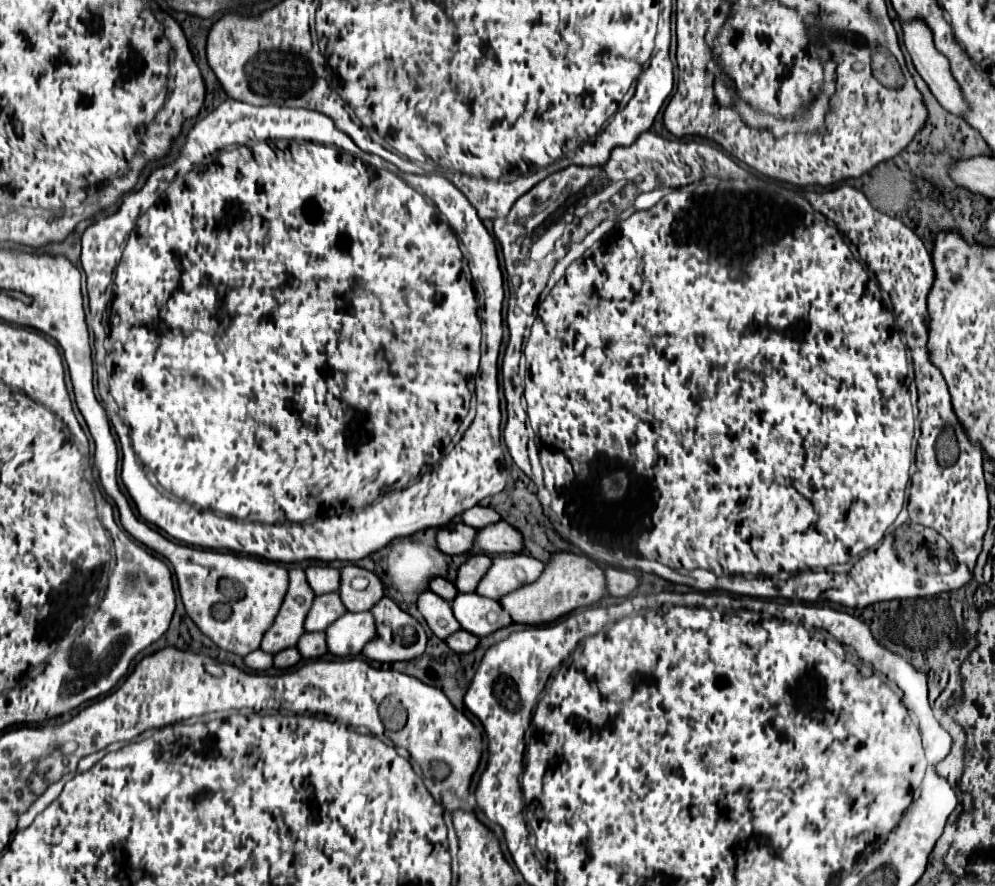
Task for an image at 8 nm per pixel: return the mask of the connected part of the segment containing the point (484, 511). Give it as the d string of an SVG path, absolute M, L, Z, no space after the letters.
M474 506L470 510L466 510L462 514L462 520L464 524L472 526L472 528L486 528L486 524L494 524L494 522L500 522L500 514L492 508L484 508L484 506Z

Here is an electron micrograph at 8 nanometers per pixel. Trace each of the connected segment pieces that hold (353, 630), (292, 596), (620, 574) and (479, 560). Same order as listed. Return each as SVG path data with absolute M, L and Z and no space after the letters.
M348 612L338 618L326 630L328 650L334 656L358 656L364 650L364 644L376 636L376 622L370 612Z
M302 568L290 570L290 588L282 602L280 614L276 616L272 628L264 634L262 650L264 652L282 652L284 648L294 648L304 630L304 620L308 616L308 608L312 608L312 600L316 594L308 588L308 580Z
M606 568L606 580L608 580L608 592L618 598L630 596L640 586L640 580L634 574L620 568Z
M470 556L458 570L456 588L460 592L476 592L476 584L484 578L484 572L488 572L488 564L492 564L492 558L488 556Z

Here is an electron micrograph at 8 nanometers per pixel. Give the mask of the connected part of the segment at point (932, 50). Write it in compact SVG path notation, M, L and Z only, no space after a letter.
M900 20L900 24L902 24L902 32L904 32L904 46L906 46L918 74L928 84L930 92L936 96L936 100L942 104L942 108L946 108L954 116L964 118L968 114L968 102L964 102L964 94L960 92L960 86L950 72L948 58L936 50L928 24L924 24L924 20Z

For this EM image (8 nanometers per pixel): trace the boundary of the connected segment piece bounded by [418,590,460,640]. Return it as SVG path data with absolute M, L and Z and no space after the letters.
M430 590L420 594L418 610L422 612L430 630L442 640L446 640L448 636L452 636L454 632L460 630L460 624L456 624L454 616L452 616L450 602L446 602L444 598L440 598L438 594L434 594Z

